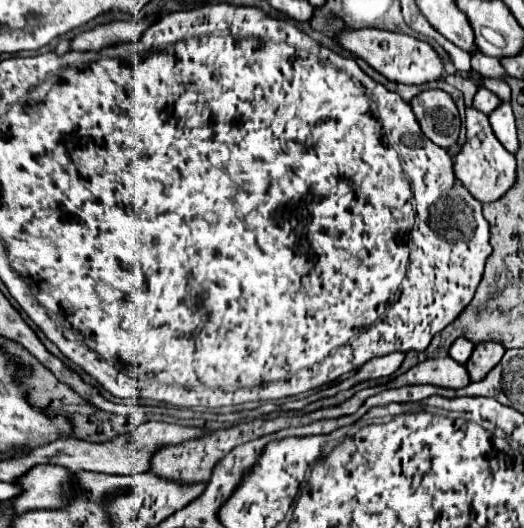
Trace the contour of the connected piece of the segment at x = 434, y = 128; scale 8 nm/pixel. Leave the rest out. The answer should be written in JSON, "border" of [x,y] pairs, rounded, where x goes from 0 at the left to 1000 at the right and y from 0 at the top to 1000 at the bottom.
{"border":[[[811,170],[781,189],[807,254],[842,280],[872,269],[880,227],[865,186],[845,170]]]}

